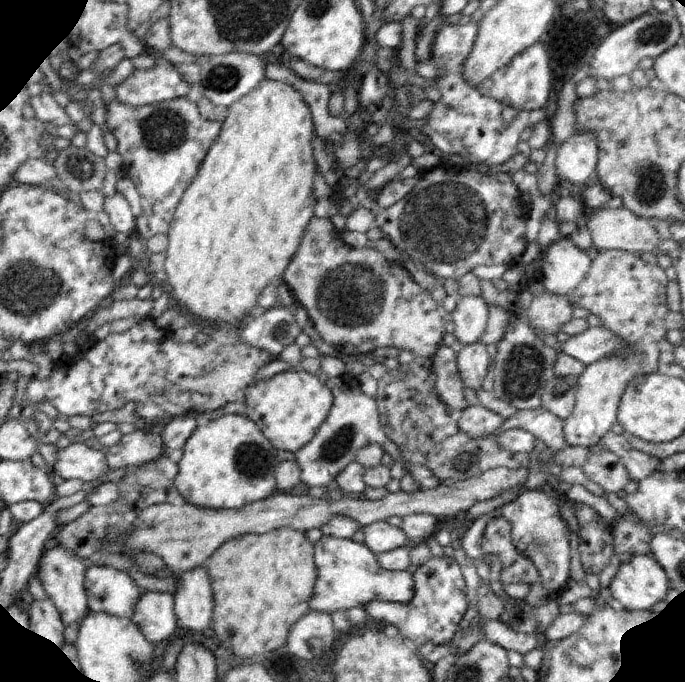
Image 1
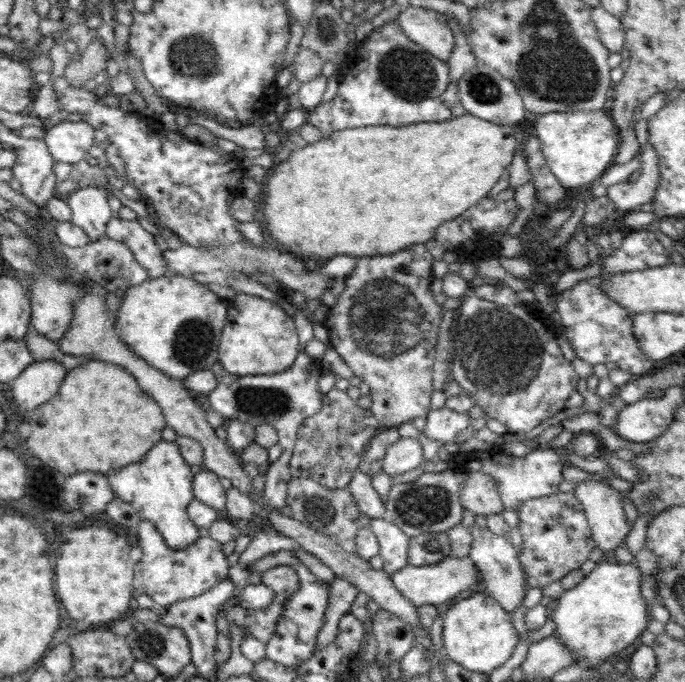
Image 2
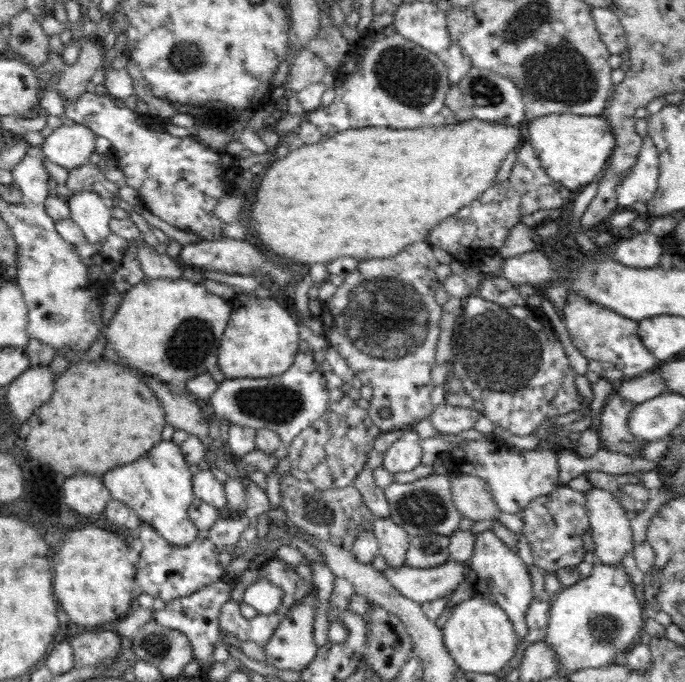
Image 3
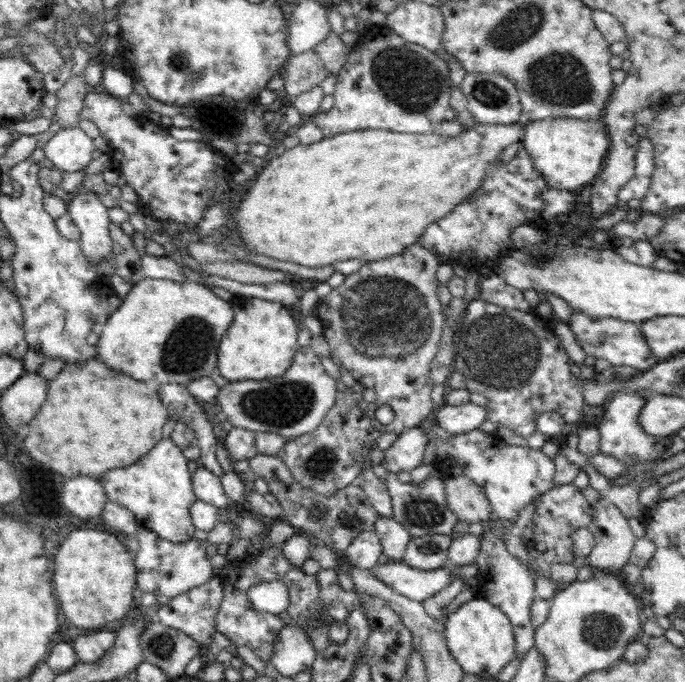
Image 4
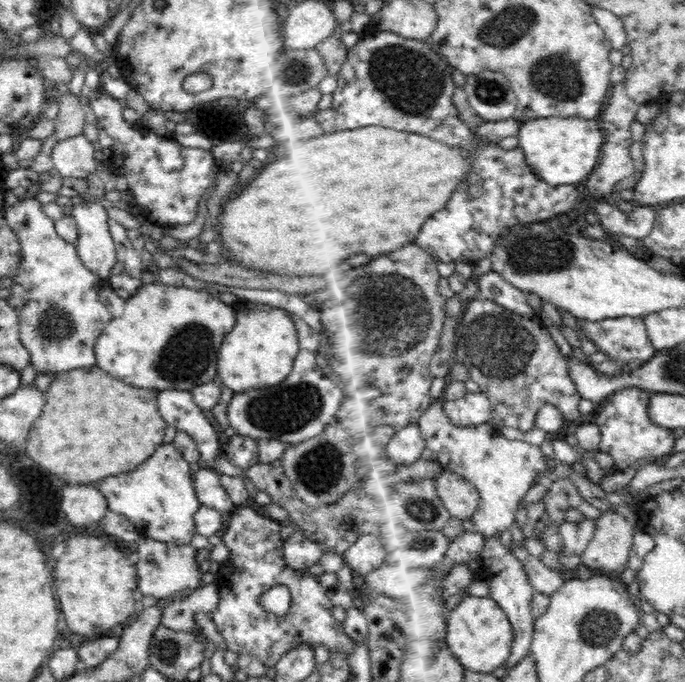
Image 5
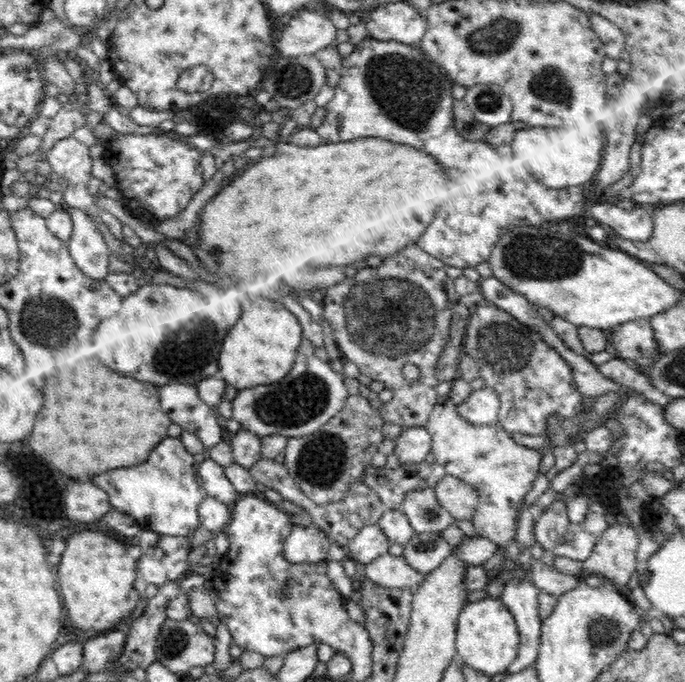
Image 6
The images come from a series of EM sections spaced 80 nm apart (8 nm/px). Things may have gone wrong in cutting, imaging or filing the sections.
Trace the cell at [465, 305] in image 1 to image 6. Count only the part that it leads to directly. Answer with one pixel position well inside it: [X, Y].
[483, 408]

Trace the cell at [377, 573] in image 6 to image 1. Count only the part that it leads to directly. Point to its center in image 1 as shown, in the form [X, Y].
[627, 292]

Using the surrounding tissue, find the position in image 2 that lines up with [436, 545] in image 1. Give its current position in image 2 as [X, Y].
[234, 538]

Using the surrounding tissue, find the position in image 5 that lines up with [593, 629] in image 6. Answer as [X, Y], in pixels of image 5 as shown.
[587, 626]

